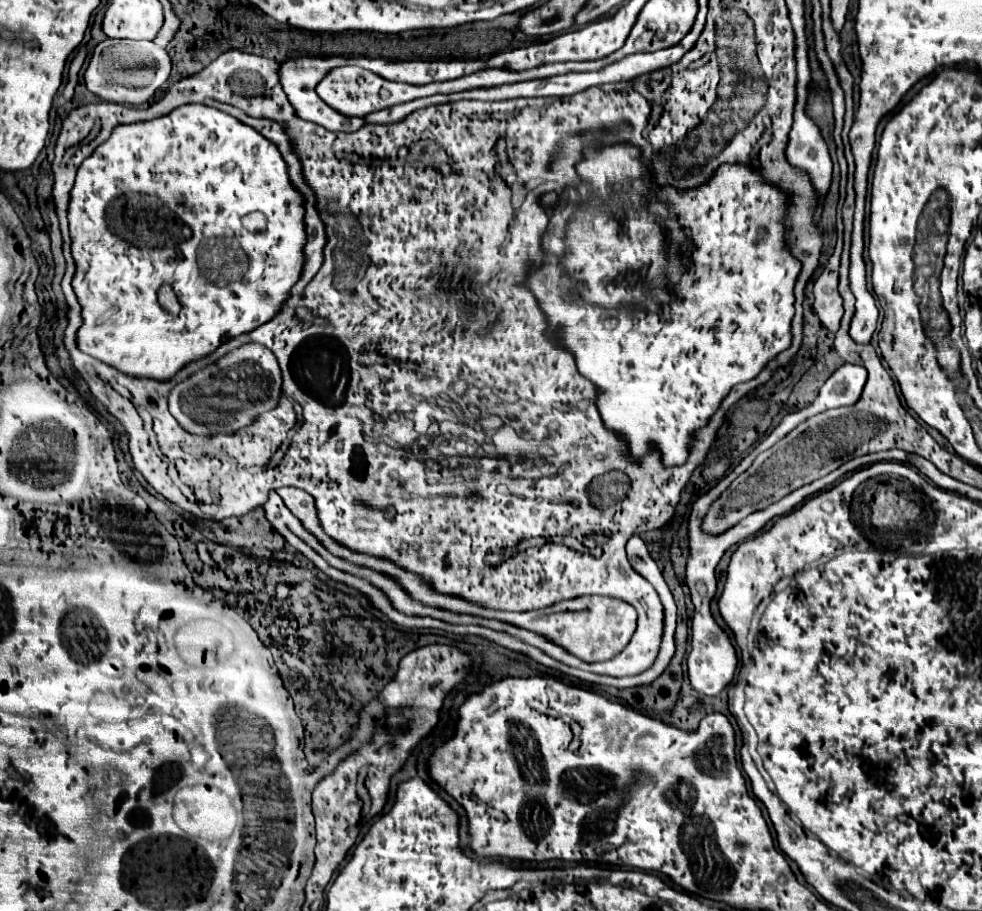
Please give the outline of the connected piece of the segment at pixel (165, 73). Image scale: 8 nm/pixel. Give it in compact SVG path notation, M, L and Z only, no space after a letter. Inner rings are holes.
M104 40L100 42L88 62L84 72L86 88L106 102L118 104L142 104L168 80L170 76L170 56L164 48L150 42L136 40Z

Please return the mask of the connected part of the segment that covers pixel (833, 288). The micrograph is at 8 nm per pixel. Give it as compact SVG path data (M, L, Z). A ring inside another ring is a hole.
M836 252L814 282L814 312L818 314L822 326L830 332L838 330L844 312L842 298L838 294L838 266L840 254Z

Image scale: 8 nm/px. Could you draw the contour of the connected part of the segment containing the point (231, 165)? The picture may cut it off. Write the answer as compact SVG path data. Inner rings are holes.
M186 104L176 108L168 116L162 116L150 122L138 122L138 124L114 128L108 142L104 142L94 152L94 156L86 158L82 166L78 168L76 184L72 188L68 218L70 218L70 234L72 234L72 256L78 266L74 276L74 292L82 304L82 314L84 314L84 326L78 332L78 348L102 360L104 364L112 364L114 368L120 368L122 372L132 372L132 376L168 380L168 376L174 376L184 364L206 356L230 336L250 332L252 328L258 328L260 324L272 320L272 316L280 310L280 304L288 298L292 284L296 284L302 262L304 262L304 254L302 254L304 198L292 188L286 174L286 164L278 148L270 140L264 140L264 136L258 134L254 128L248 128L240 120L204 104ZM254 210L264 212L268 218L268 226L264 232L254 234L242 226L246 214ZM162 284L170 284L174 292L178 294L182 304L180 314L174 316L158 304L156 294Z

